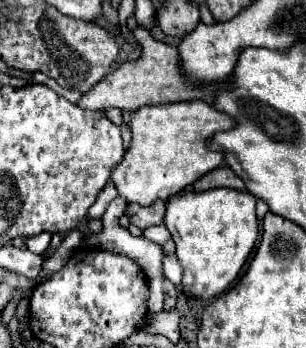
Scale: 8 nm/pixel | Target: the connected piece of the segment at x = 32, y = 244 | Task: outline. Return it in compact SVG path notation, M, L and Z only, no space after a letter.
M41 232L39 236L31 236L27 238L27 248L31 252L43 252L51 242L51 232Z

